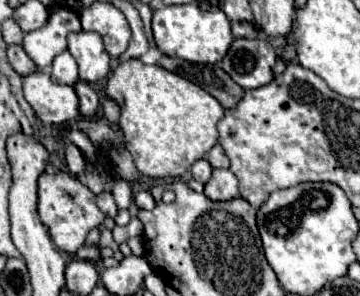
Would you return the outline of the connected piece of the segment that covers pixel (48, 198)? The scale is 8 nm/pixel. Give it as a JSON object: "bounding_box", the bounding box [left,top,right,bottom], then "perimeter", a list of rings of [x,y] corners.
{"bounding_box":[37,172,105,254],"perimeter":[[[43,172],[39,176],[37,186],[39,186],[39,192],[37,192],[39,194],[39,218],[47,226],[53,244],[63,252],[75,254],[83,246],[87,232],[103,224],[105,220],[105,214],[97,206],[97,196],[69,172],[57,172],[57,174]]]}

